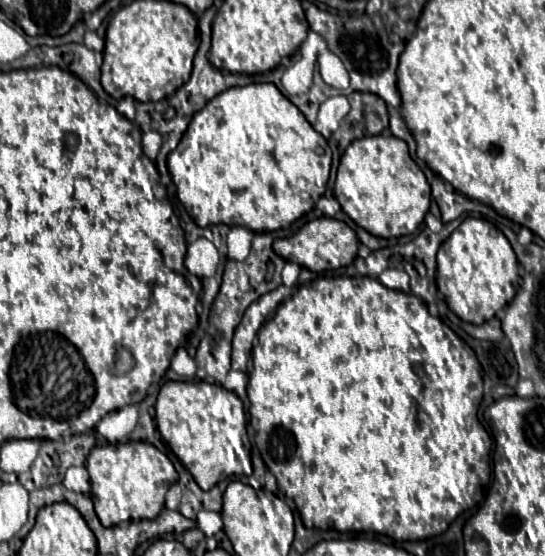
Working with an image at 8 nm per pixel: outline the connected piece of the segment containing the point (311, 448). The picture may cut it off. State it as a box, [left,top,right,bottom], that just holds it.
[248,275,492,540]

